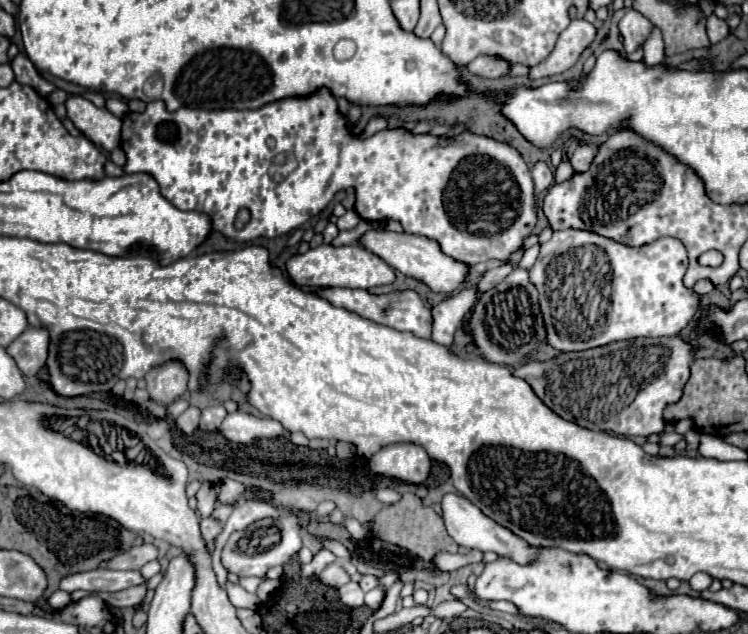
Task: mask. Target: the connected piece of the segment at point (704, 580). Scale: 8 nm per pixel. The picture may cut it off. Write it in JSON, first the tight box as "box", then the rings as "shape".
{"box":[690,573,712,591],"shape":[[[698,573],[698,575],[694,575],[694,577],[690,579],[690,587],[692,587],[694,591],[704,591],[704,589],[710,587],[710,583],[712,583],[712,577],[706,575],[706,573]]]}

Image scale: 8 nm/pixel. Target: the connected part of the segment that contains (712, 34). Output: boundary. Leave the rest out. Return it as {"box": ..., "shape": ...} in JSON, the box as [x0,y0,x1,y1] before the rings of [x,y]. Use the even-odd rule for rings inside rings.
{"box":[706,15,730,43],"shape":[[[710,15],[710,17],[708,17],[708,25],[706,25],[706,29],[708,29],[710,43],[718,43],[718,41],[722,41],[722,39],[728,35],[728,31],[730,31],[728,23],[726,23],[724,19],[718,19],[716,15]]]}

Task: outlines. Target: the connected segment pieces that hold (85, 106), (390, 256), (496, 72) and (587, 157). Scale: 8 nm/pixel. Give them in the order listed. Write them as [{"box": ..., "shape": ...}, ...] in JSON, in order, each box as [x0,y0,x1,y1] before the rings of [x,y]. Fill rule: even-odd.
[{"box":[66,95,122,151],"shape":[[[72,95],[66,99],[68,119],[76,125],[76,129],[86,135],[90,141],[98,143],[106,151],[112,151],[120,145],[122,119],[114,117],[110,111],[96,107],[90,99],[82,95]]]},{"box":[360,229,470,295],"shape":[[[370,229],[360,237],[360,245],[364,249],[372,251],[374,255],[382,257],[390,267],[404,273],[406,277],[412,277],[412,279],[424,283],[434,293],[444,293],[444,295],[456,293],[458,289],[462,289],[462,285],[470,273],[470,265],[456,261],[454,257],[442,253],[442,249],[436,241],[422,237],[422,235],[394,233],[394,231],[386,231],[386,229]]]},{"box":[468,55,510,79],"shape":[[[478,55],[468,65],[468,71],[472,75],[484,77],[484,79],[498,79],[510,71],[510,63],[502,57],[494,57],[494,55]]]},{"box":[570,145,594,173],"shape":[[[582,145],[582,147],[578,147],[574,151],[574,155],[570,157],[570,163],[572,163],[572,167],[574,167],[576,173],[584,173],[584,171],[590,169],[592,159],[594,159],[594,149],[588,147],[588,145]]]}]

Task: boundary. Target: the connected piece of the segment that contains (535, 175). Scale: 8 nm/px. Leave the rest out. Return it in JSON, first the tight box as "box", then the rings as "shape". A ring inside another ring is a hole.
{"box":[532,163,554,193],"shape":[[[536,163],[534,169],[532,169],[532,179],[534,179],[534,185],[536,185],[536,191],[538,193],[544,193],[548,191],[552,185],[554,185],[554,177],[552,177],[552,171],[546,163]]]}

